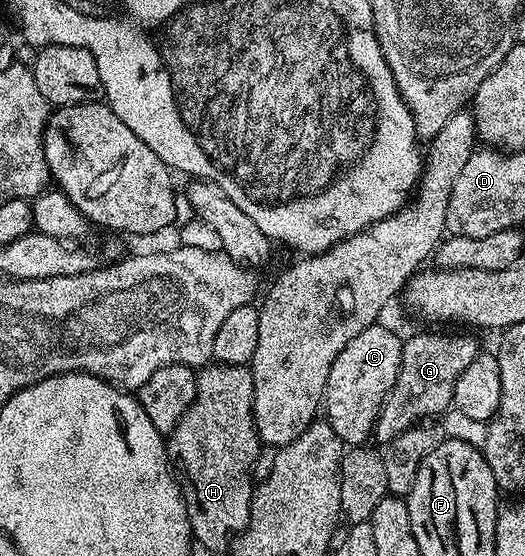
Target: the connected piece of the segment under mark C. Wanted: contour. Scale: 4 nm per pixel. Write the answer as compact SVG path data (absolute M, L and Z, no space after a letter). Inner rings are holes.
M373 325L362 329L362 333L358 333L358 337L351 339L346 349L338 353L334 365L330 365L330 377L326 381L322 407L325 412L328 410L326 421L332 426L340 442L348 447L367 444L373 438L380 406L383 405L400 372L401 336L396 336L388 327L380 326Z

